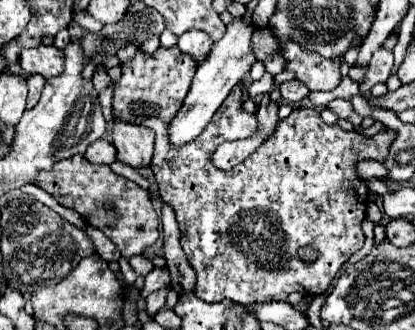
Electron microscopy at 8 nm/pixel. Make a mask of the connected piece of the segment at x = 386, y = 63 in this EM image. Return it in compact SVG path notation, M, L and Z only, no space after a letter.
M378 49L374 55L372 55L372 61L366 69L366 77L364 81L360 83L360 95L366 95L366 91L372 89L372 85L376 83L384 83L388 77L390 77L390 69L394 65L394 57L392 57L392 51L386 51L386 49Z

